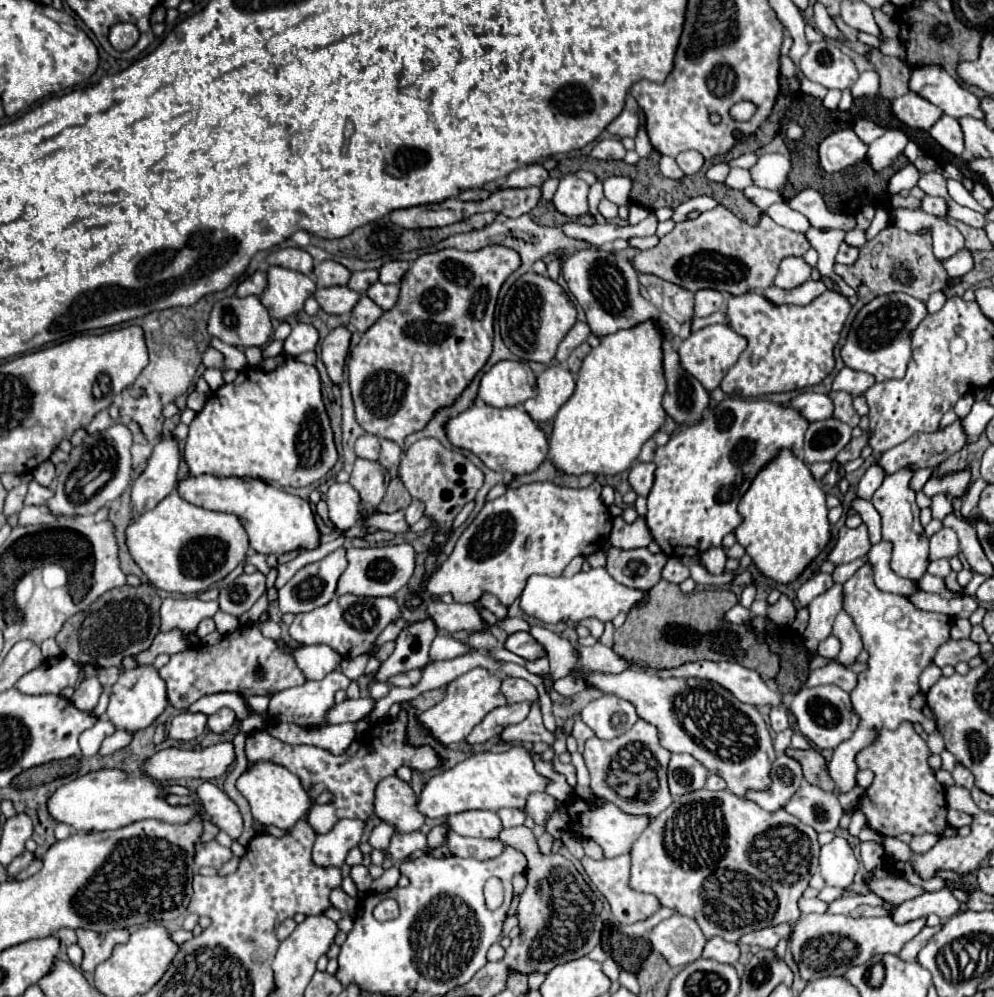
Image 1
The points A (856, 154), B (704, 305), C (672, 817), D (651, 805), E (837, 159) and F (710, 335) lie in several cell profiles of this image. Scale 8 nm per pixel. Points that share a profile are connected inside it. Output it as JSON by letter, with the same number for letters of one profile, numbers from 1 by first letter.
{"A":1,"B":2,"C":3,"D":4,"E":1,"F":5}

